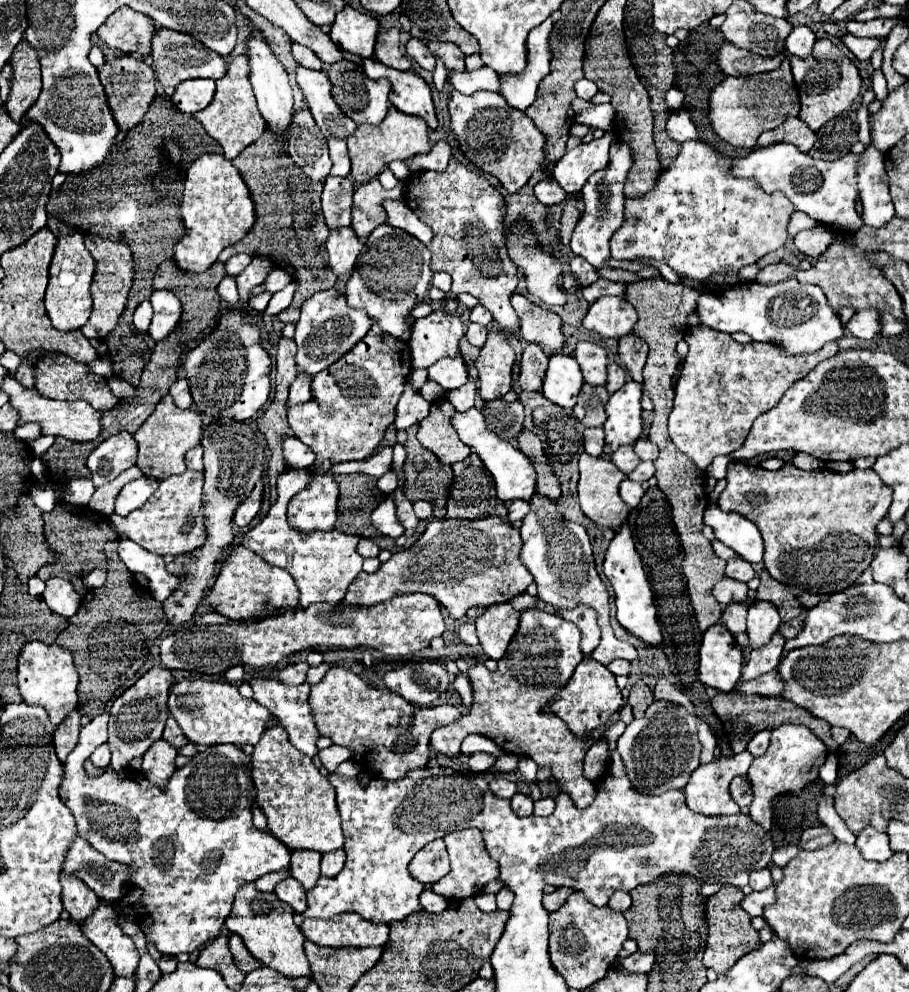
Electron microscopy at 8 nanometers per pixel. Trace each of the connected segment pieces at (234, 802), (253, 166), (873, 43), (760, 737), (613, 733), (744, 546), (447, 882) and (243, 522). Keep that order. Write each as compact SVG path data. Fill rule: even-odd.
M82 741L74 747L74 751L68 755L68 759L64 761L64 775L62 775L62 783L60 783L60 789L58 789L58 795L60 799L64 801L64 805L72 811L74 819L76 819L76 827L78 827L78 835L82 839L86 839L96 851L100 851L104 857L112 859L112 861L118 861L118 863L124 863L124 865L130 865L130 871L132 871L132 883L134 887L140 887L144 891L142 895L142 903L148 911L148 915L154 919L154 925L146 931L146 937L150 941L156 943L158 951L162 955L170 955L170 957L176 957L178 953L192 953L196 951L198 947L202 947L204 943L216 939L222 931L222 925L226 921L226 917L230 915L230 909L232 909L232 903L234 903L234 895L240 887L244 887L246 883L252 883L256 881L256 877L260 875L266 875L266 873L272 873L272 871L284 871L288 869L288 863L290 863L290 849L278 841L274 835L270 833L264 833L264 831L258 831L252 823L252 797L250 797L250 789L252 789L252 779L250 779L250 771L248 771L248 755L244 751L240 751L240 747L236 745L212 745L212 747L204 747L204 751L196 753L182 769L176 769L166 791L160 791L158 787L154 787L140 771L132 771L130 767L124 767L120 771L114 771L114 769L106 769L100 777L94 777L90 779L84 771L84 761L88 759L86 755L86 749L82 751Z
M266 127L262 137L248 145L248 149L244 149L232 161L250 189L256 209L256 223L242 241L224 249L218 259L228 261L236 253L248 253L252 257L270 259L274 267L288 271L292 275L292 281L296 283L296 293L290 307L280 311L276 317L282 323L296 323L300 305L308 297L312 297L312 293L334 287L336 277L328 273L328 253L324 253L324 245L330 235L320 209L324 183L304 177L304 173L300 173L300 167L286 153L284 143L284 139L280 139L276 133L272 133L270 127Z
M848 33L842 37L842 43L856 55L858 61L868 61L872 51L880 45L880 39L860 39L860 37L856 39L854 35Z
M764 729L764 731L756 733L756 735L752 737L752 741L748 743L748 751L750 751L754 757L760 757L762 753L766 753L766 749L768 749L768 745L770 745L770 731L772 731L772 729Z
M616 721L614 725L610 725L610 727L604 731L602 739L604 739L604 741L608 741L608 743L610 743L610 741L616 741L616 739L624 733L624 729L626 729L626 725L624 725L622 721Z
M710 503L704 511L704 525L712 527L714 535L748 563L762 563L762 535L746 517L740 517L738 513L724 513L716 503Z
M478 829L452 831L444 837L444 841L446 841L446 849L448 849L448 855L450 855L450 873L432 885L432 891L436 895L446 897L448 901L462 901L466 897L478 895L488 881L498 879L500 865L488 855L488 851L484 847L482 833Z
M258 481L256 487L254 487L254 491L250 493L250 497L248 497L248 499L236 509L236 513L234 513L234 523L236 523L238 527L246 527L246 525L256 517L256 513L260 511L262 493L264 493L264 483Z

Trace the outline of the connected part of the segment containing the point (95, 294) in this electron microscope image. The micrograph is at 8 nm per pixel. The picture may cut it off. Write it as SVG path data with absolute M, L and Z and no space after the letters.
M84 235L84 241L86 241L86 249L96 259L96 273L94 273L94 281L92 281L92 299L94 299L92 315L80 331L88 339L102 339L102 337L106 337L106 333L110 333L116 327L116 323L126 307L128 291L130 291L132 279L134 279L134 259L132 259L132 251L126 243L114 243L110 239L102 239L98 235Z

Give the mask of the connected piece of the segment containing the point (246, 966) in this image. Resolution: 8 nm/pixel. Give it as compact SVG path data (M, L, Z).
M230 935L230 941L228 941L228 947L230 947L230 953L234 957L234 963L236 967L242 971L242 973L250 973L254 969L260 967L260 963L256 963L256 959L248 953L248 949L244 947L242 939L238 935Z

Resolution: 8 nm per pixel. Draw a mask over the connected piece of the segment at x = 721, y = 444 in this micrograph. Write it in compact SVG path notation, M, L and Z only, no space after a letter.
M706 325L688 329L684 341L690 347L676 383L674 407L668 417L670 439L698 469L706 469L714 457L728 455L744 443L758 415L776 407L782 395L798 379L804 379L812 367L838 353L836 343L824 345L816 353L788 357L772 343L736 343L732 335Z

